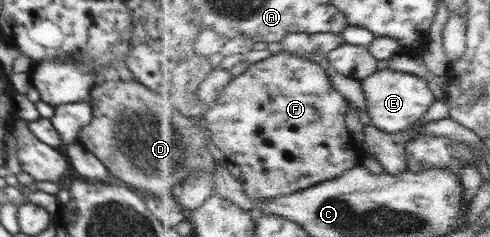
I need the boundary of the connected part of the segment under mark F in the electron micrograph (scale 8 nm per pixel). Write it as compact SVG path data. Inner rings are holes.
M278 52L264 61L252 63L245 72L236 77L226 89L220 93L218 102L211 108L205 116L204 121L208 125L211 140L224 152L227 160L230 160L234 168L239 172L244 182L246 192L252 200L256 202L268 203L272 198L294 194L296 191L304 191L311 186L326 182L332 178L342 176L346 171L351 171L356 165L362 162L364 149L352 140L352 132L348 130L346 124L346 114L348 114L350 102L344 97L342 92L336 90L336 86L330 82L328 72L317 64L317 62L306 60L299 55Z

